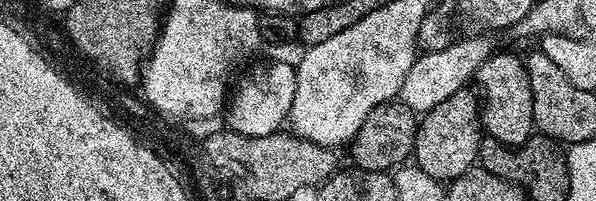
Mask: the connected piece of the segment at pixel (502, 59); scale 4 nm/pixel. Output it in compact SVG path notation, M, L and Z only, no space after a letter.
M497 51L481 64L474 80L481 92L480 115L485 133L510 147L518 147L530 139L535 126L531 78L528 77L525 61L510 52Z

